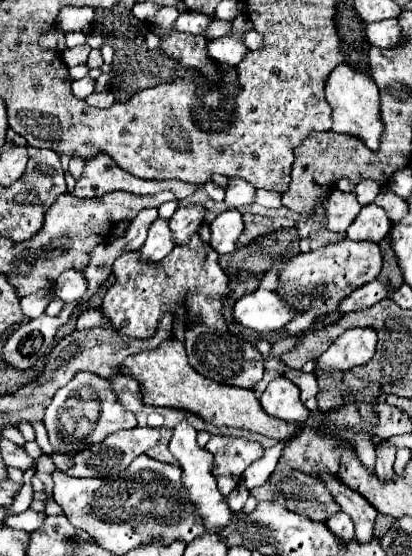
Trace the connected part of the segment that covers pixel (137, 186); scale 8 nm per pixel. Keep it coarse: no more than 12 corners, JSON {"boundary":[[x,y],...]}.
{"boundary":[[109,155],[85,161],[73,197],[111,191],[155,195],[181,201],[195,191],[185,181],[141,181]]}

